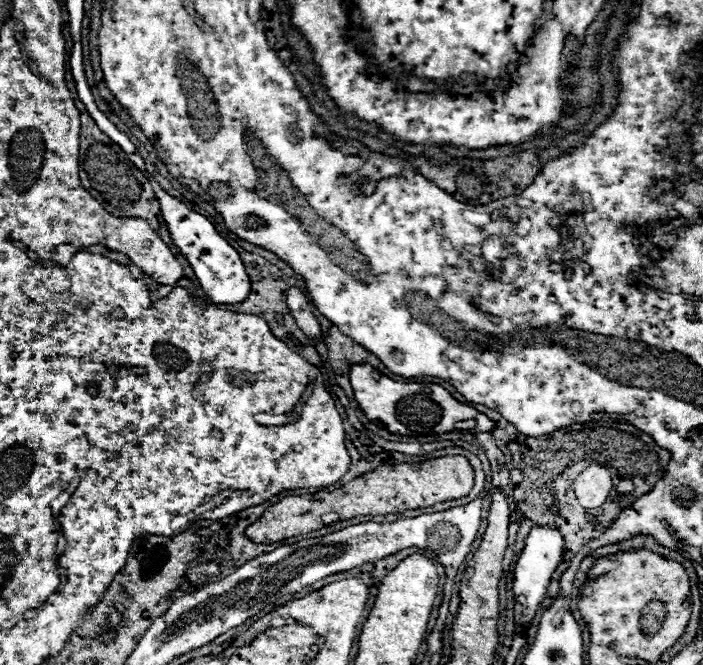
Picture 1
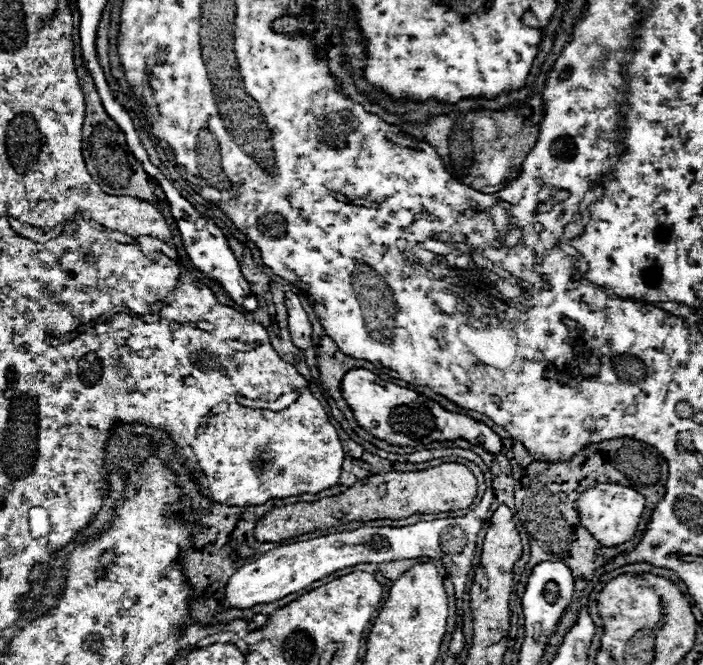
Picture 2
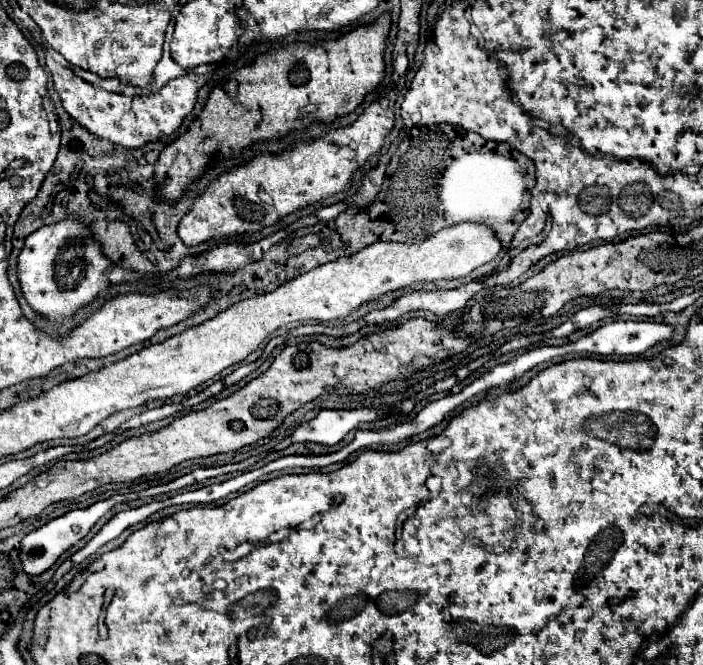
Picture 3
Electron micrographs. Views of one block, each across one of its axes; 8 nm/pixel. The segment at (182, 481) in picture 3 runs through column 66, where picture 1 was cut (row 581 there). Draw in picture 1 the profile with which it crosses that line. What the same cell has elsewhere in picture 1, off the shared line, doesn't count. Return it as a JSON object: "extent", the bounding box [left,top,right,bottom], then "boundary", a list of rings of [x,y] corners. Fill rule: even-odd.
{"extent":[512,526,564,622],"boundary":[[[532,526],[532,530],[528,532],[522,554],[514,566],[514,582],[512,582],[512,592],[516,598],[514,614],[516,614],[518,622],[532,622],[532,614],[536,614],[540,600],[546,594],[552,572],[556,570],[556,566],[562,558],[562,548],[564,548],[562,534],[552,526]],[[526,618],[530,618],[530,620],[526,620]]]}

